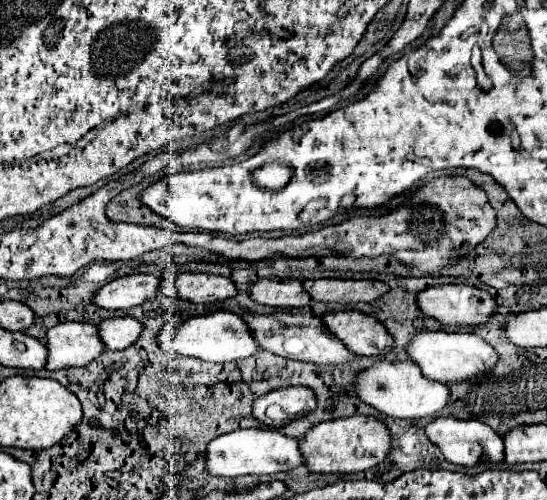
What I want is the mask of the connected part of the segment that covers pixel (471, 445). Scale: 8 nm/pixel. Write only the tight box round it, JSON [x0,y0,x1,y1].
[425,417,503,467]

